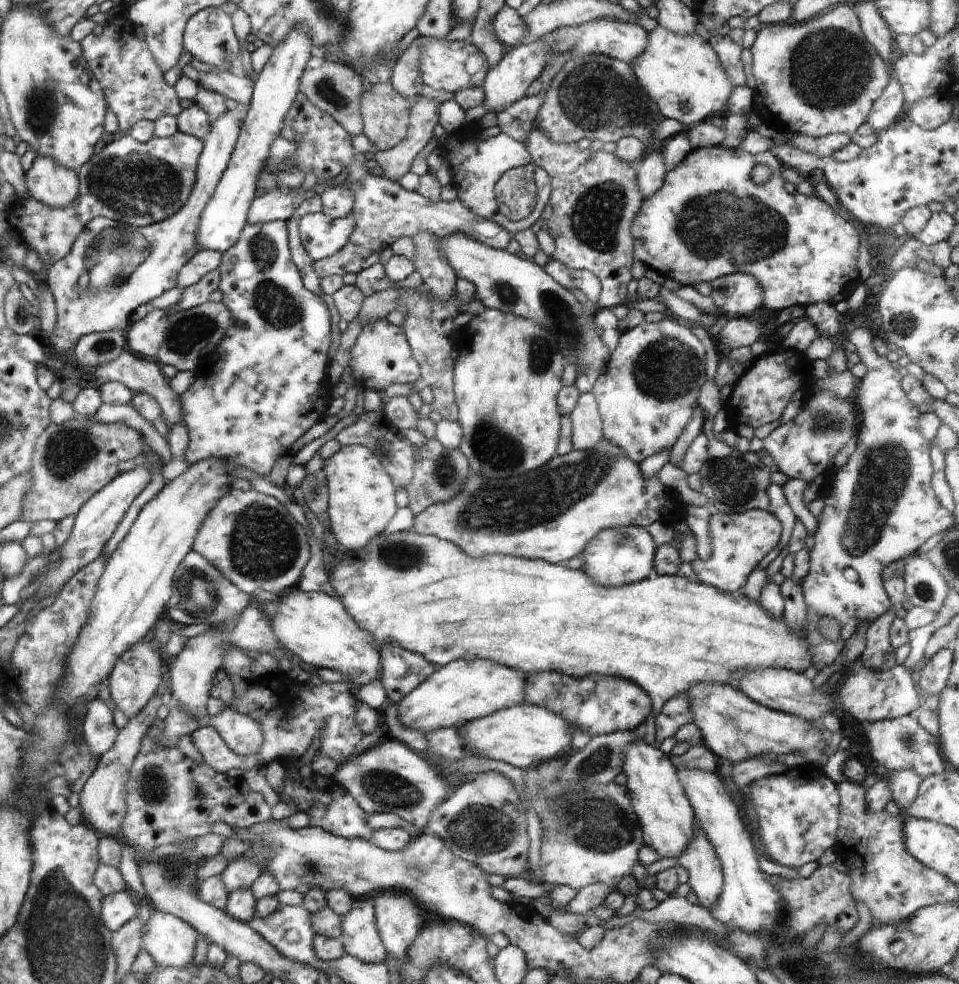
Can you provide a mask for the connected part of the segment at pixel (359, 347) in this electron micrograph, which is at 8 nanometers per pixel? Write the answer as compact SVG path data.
M386 319L364 325L360 336L350 349L355 384L374 392L383 392L392 383L413 384L420 378L420 366L414 358L402 325L394 325Z

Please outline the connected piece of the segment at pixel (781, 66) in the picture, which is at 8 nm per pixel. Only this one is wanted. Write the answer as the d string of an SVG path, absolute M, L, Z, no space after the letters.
M844 3L831 6L829 11L818 18L802 24L790 22L779 26L759 27L756 40L749 49L753 54L752 74L756 80L752 112L772 130L784 134L854 136L856 130L867 122L872 105L884 92L892 71L892 63L886 62L866 40L856 9Z

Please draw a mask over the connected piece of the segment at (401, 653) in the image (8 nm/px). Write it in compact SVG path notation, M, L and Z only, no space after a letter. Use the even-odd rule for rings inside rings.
M388 640L380 646L382 656L382 686L386 696L395 704L412 690L418 688L426 678L439 669L419 654L410 652L396 642Z

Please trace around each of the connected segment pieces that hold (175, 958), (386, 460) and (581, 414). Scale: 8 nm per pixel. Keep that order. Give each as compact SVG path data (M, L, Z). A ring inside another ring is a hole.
M155 909L148 922L143 927L143 950L146 950L155 966L162 968L184 968L196 950L198 934L187 922L173 914Z
M364 412L360 418L351 426L343 428L336 436L336 441L344 445L362 445L380 460L384 470L390 475L394 486L405 489L412 482L414 472L415 446L404 438L403 434L390 422L388 416L382 412Z
M593 392L580 393L576 408L569 414L574 450L586 450L604 437L598 402Z

